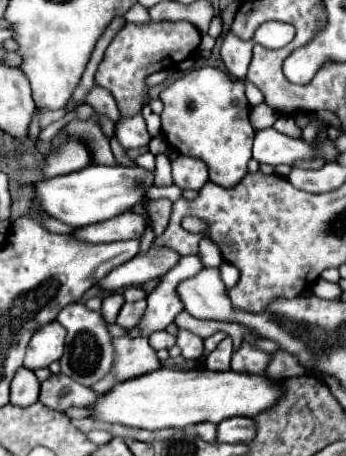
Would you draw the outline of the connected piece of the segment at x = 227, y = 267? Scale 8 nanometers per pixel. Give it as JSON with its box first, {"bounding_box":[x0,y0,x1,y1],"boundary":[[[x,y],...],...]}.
{"bounding_box":[219,261,239,289],"boundary":[[[223,261],[223,265],[219,267],[219,271],[221,271],[221,279],[223,279],[225,287],[231,289],[231,287],[237,283],[237,279],[239,279],[239,271],[237,271],[237,267],[233,267],[231,263]]]}

